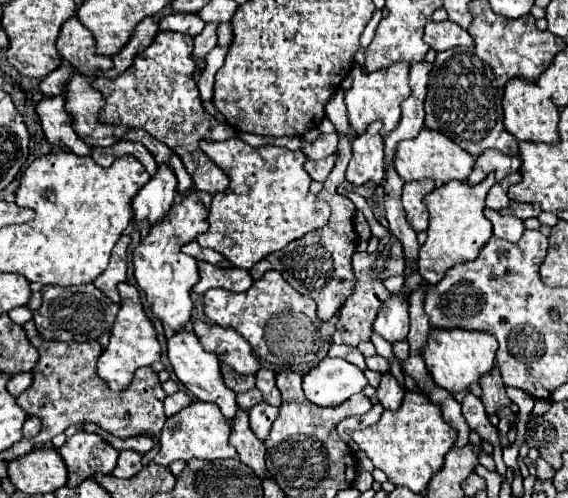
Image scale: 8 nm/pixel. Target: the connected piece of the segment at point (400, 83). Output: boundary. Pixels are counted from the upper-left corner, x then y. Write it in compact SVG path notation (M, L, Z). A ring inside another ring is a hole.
M392 63L386 69L374 71L374 73L362 73L360 65L356 65L350 71L350 77L354 79L354 85L350 91L346 91L346 107L348 107L348 119L350 125L356 129L356 133L364 133L372 121L384 121L382 135L394 131L400 121L400 105L406 97L410 97L410 85L408 85L408 71L410 65L406 63Z

